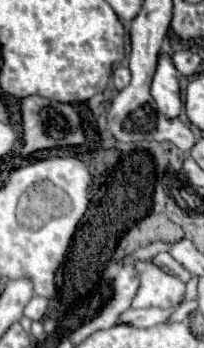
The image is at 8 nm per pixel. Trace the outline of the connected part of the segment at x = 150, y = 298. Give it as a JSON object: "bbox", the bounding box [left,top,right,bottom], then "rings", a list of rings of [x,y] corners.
{"bbox":[132,260,184,308],"rings":[[[144,260],[134,262],[134,270],[140,278],[140,288],[132,300],[132,308],[146,308],[146,306],[168,308],[182,300],[184,282],[178,276],[168,274],[160,266],[154,266],[152,262]]]}

